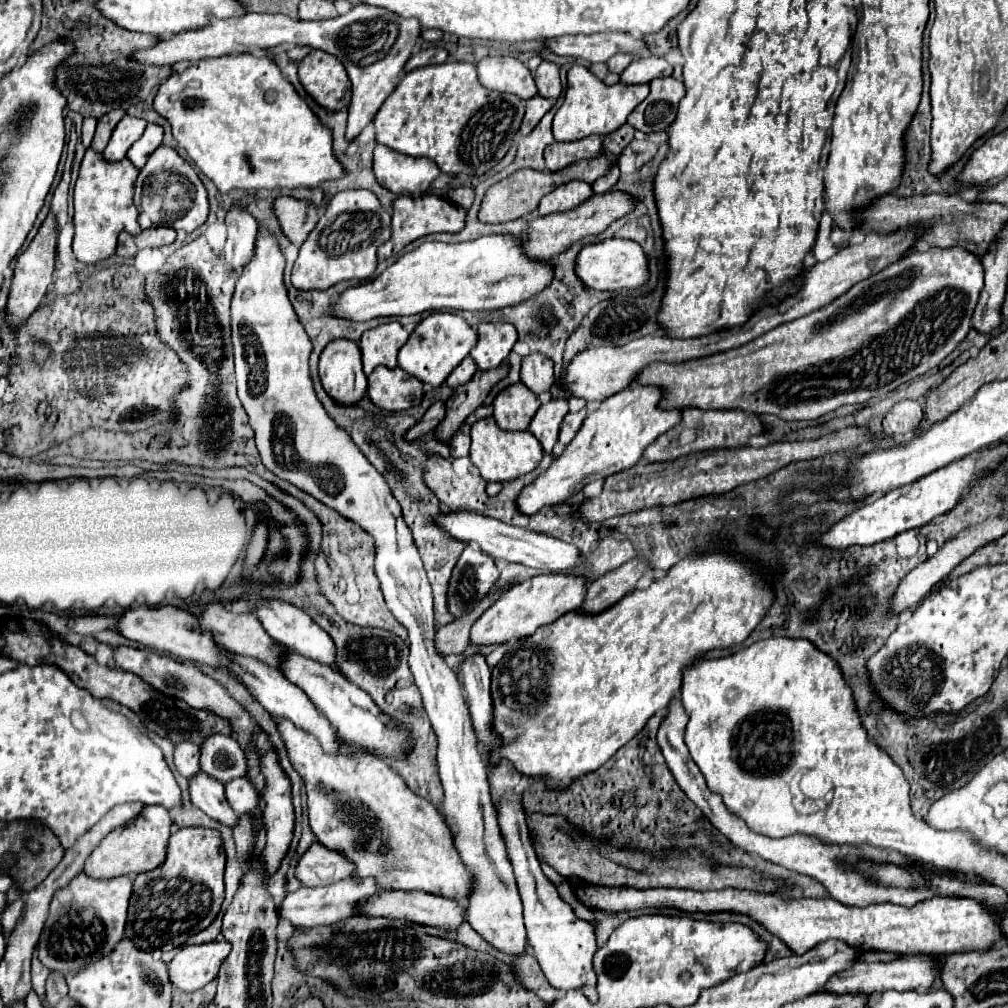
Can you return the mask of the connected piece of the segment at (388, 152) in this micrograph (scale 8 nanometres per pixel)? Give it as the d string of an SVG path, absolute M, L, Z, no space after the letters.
M384 145L374 149L374 175L376 181L400 195L400 193L426 193L430 183L440 175L440 169L432 159L406 157Z

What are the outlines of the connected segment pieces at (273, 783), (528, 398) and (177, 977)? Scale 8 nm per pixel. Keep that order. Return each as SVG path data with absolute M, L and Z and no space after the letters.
M260 733L254 737L254 743L260 751L264 751L266 755L262 757L262 773L264 773L264 779L266 779L266 789L264 789L264 827L266 827L266 847L264 847L264 855L262 855L262 863L264 867L268 867L268 875L272 875L282 857L286 855L288 851L288 845L290 845L290 839L292 839L292 831L294 831L294 809L292 809L292 795L290 795L290 779L286 777L286 773L280 769L278 765L278 759L276 759L276 753L266 737L266 733Z
M522 383L510 385L494 399L494 419L500 429L524 431L540 407L538 397Z
M224 939L180 949L168 965L172 985L182 991L202 989L218 975L220 963L224 963L230 951L230 943Z

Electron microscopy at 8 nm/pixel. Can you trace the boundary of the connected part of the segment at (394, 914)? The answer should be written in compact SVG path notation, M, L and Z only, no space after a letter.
M384 891L376 895L376 899L368 899L364 905L364 911L360 911L364 917L388 917L388 919L404 919L416 925L428 925L438 929L458 929L466 921L466 907L458 901L444 899L440 895L432 895L426 891Z

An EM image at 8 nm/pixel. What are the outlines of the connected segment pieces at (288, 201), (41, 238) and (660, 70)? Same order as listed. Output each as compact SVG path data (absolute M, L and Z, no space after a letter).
M278 197L274 209L282 225L282 231L296 245L300 245L308 237L308 233L316 227L320 219L316 205L294 197Z
M50 213L42 227L38 229L36 237L28 245L28 249L16 259L16 269L14 269L14 279L12 279L12 289L8 297L8 309L6 309L6 321L12 323L14 327L20 327L42 303L42 299L48 295L54 273L54 261L56 261L56 237L58 237L58 225L56 217Z
M646 57L646 59L636 59L630 63L628 69L620 75L622 83L628 85L638 85L638 83L650 83L656 77L670 77L672 75L672 65L664 57Z

